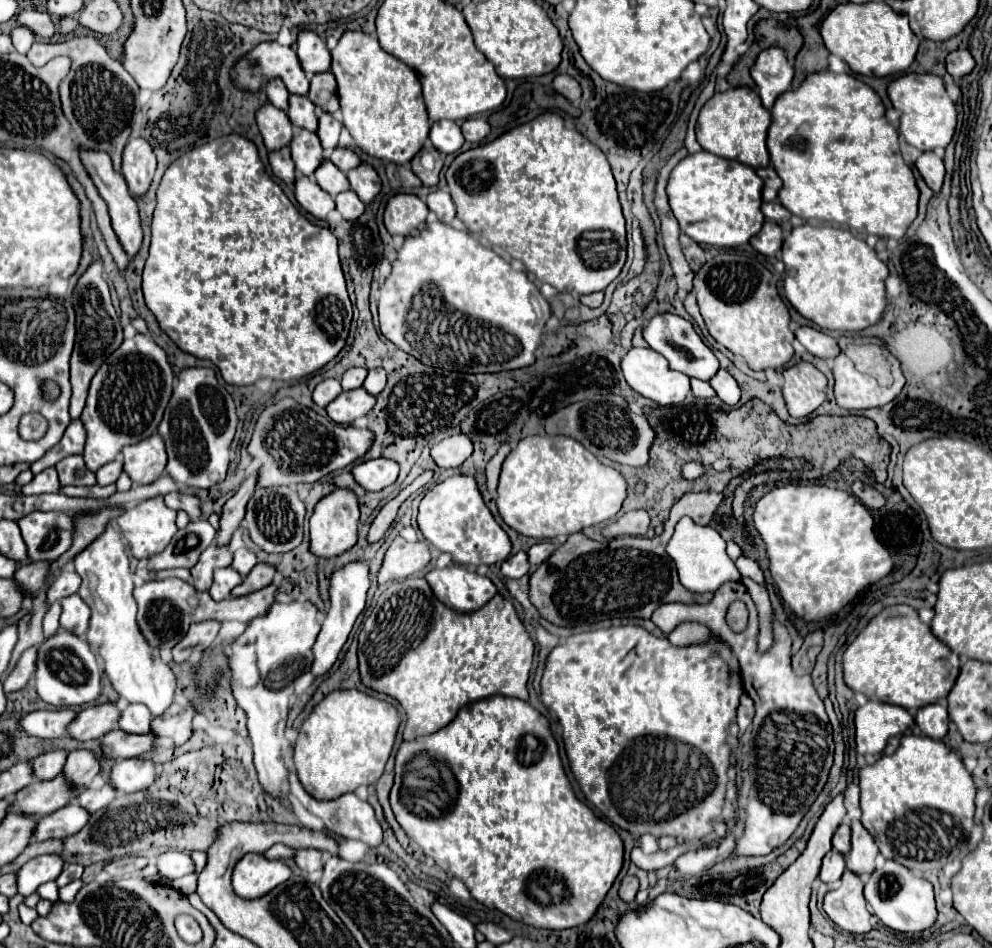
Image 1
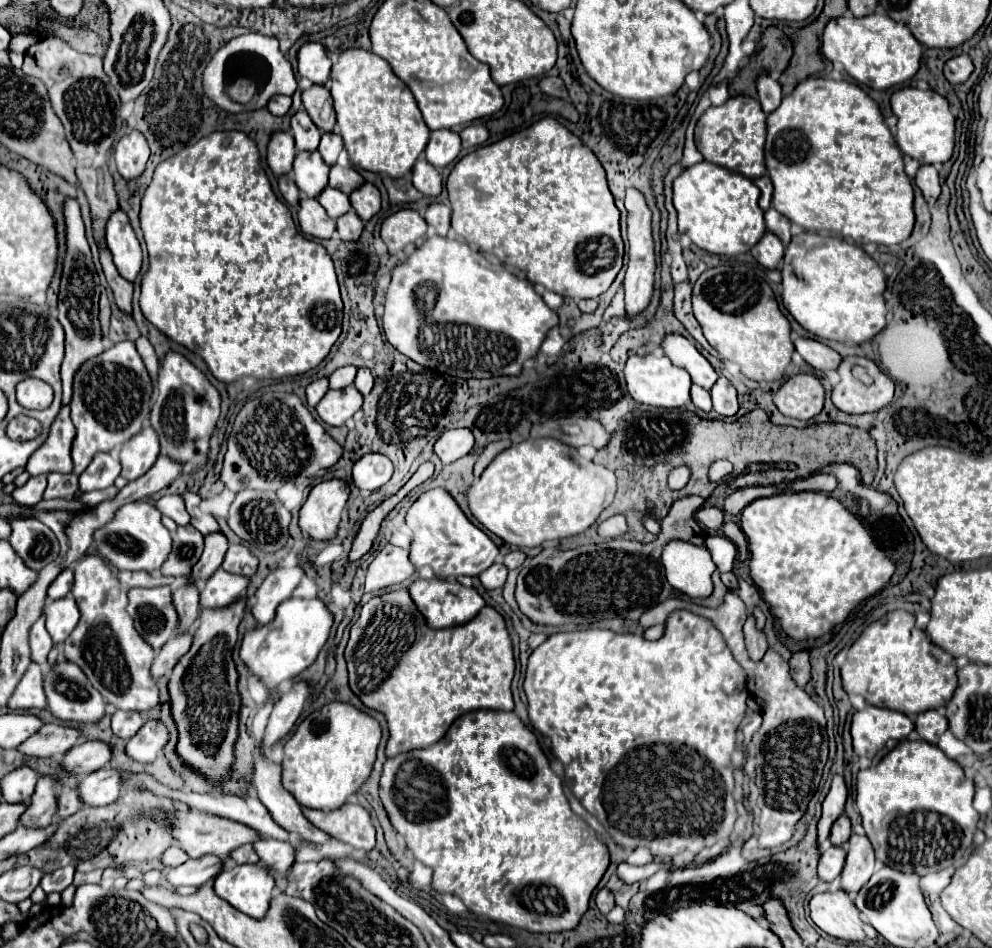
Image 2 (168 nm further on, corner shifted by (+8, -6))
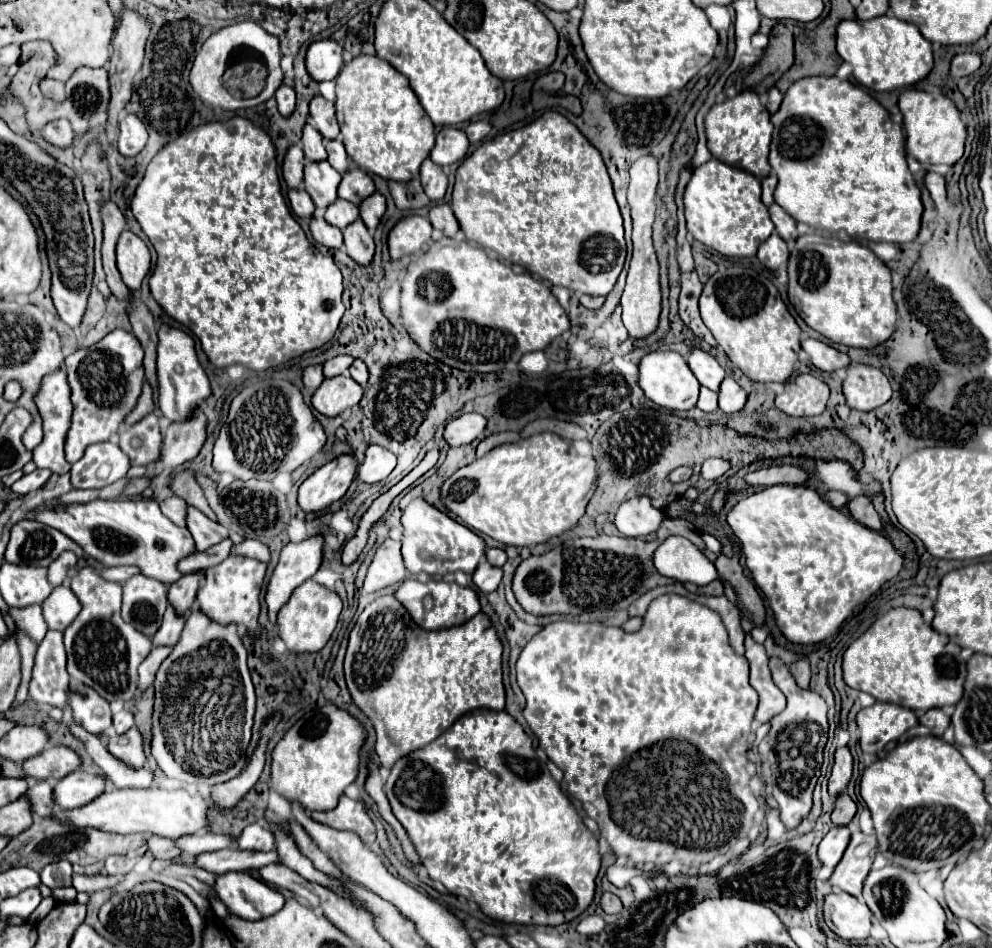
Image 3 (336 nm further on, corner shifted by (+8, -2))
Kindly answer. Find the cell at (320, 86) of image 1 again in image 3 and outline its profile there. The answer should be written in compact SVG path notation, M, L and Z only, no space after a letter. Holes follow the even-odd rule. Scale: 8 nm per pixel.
M314 96L310 100L310 118L314 128L324 138L336 138L338 136L338 120L334 114L334 102L326 100L324 96Z

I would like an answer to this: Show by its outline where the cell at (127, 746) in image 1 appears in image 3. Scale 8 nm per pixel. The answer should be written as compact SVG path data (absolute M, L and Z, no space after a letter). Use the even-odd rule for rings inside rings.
M46 746L36 758L24 762L24 772L28 778L64 778L72 770L82 766L82 758L68 746Z

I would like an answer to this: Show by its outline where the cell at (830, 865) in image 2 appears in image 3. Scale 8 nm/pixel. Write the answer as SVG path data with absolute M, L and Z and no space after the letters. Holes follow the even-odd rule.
M846 826L842 828L832 828L820 842L818 846L818 858L824 866L830 866L834 868L840 858L844 856L846 852L846 846L848 846L848 840L850 840L850 830Z

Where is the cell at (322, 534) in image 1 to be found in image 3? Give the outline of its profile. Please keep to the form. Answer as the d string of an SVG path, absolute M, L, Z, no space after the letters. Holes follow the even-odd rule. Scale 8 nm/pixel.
M338 456L308 476L298 490L298 506L306 514L318 514L340 500L356 476L356 460Z

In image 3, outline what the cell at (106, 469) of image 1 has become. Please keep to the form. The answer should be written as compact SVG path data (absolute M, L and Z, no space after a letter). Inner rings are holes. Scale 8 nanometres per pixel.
M100 442L88 446L86 454L72 464L74 488L104 488L126 476L130 468L128 456L116 442Z

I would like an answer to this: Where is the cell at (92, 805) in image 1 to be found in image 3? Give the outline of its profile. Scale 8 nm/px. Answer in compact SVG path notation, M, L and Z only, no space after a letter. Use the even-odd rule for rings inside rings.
M38 782L36 786L30 786L26 792L32 800L32 812L36 816L52 816L56 802L54 802L54 790L48 782Z

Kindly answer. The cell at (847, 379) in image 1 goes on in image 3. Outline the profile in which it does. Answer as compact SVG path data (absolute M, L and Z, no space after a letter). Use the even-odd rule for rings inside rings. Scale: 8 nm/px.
M850 364L846 368L846 380L842 384L846 404L854 410L874 410L890 400L890 380L872 366Z

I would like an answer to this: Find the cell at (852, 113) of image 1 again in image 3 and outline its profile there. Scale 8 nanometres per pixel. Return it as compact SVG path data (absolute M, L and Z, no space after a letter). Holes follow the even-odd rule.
M836 76L802 78L784 94L780 110L772 114L772 124L774 134L768 162L778 176L778 186L774 192L776 204L770 206L770 218L782 240L792 244L798 233L799 236L822 234L842 242L858 242L868 248L869 240L906 244L916 238L922 202L920 190L906 166L902 126L896 126L890 120L890 114L866 90L848 80L838 80Z

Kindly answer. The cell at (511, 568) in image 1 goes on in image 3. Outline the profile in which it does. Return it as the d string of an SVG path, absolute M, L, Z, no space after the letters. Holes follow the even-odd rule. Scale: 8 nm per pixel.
M482 560L472 576L474 584L478 590L482 590L484 594L488 592L494 592L498 586L500 586L500 580L502 580L502 568L496 568L492 566L488 560Z

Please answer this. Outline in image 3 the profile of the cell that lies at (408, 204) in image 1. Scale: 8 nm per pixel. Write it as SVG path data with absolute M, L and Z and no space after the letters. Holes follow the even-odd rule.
M406 216L394 224L388 234L390 258L398 260L402 256L414 254L430 238L432 224L424 216Z

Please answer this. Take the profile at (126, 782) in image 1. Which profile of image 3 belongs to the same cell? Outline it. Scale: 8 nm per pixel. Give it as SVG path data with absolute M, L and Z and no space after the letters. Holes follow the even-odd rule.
M74 770L54 790L56 790L56 804L60 808L72 810L72 808L86 806L88 802L104 794L106 778L100 774L92 776L90 772L84 772L84 770Z

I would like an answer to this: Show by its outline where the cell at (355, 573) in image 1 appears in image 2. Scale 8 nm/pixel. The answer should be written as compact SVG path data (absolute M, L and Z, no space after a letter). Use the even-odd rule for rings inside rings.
M304 682L294 684L286 694L282 694L282 698L274 704L274 710L268 718L268 726L264 730L264 736L260 740L260 750L262 754L276 742L284 740L288 736L288 732L294 728L304 700L308 696L308 686Z

